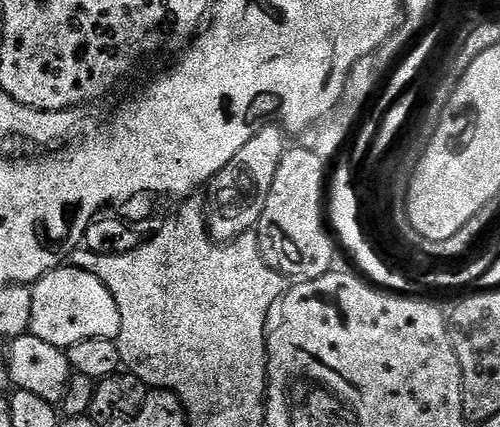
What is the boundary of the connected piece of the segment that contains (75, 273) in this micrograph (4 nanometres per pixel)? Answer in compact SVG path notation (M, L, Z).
M65 264L43 274L31 283L34 305L30 311L30 333L46 344L67 352L82 340L99 338L115 339L122 328L122 316L118 316L118 304L110 296L110 288L90 272Z

